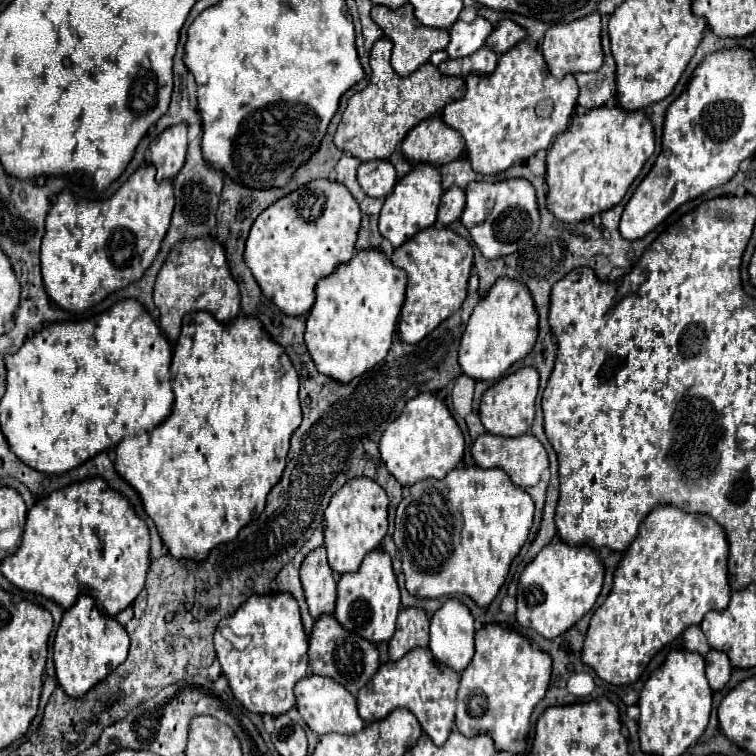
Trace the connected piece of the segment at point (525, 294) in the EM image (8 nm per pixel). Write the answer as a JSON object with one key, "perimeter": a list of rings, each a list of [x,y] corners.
{"perimeter":[[[498,278],[488,296],[476,304],[462,334],[458,350],[462,372],[474,380],[498,380],[514,362],[522,360],[534,348],[536,336],[538,312],[528,286],[512,278]]]}

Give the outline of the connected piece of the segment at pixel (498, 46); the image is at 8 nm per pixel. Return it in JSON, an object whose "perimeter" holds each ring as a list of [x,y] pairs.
{"perimeter":[[[500,20],[498,26],[492,30],[492,34],[488,36],[486,46],[500,56],[500,54],[508,52],[508,48],[512,48],[514,44],[518,44],[524,38],[526,38],[526,30],[522,26],[514,24],[512,20]]]}

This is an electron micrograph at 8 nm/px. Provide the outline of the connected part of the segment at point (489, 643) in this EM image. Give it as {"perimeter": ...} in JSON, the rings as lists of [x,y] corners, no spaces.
{"perimeter":[[[486,624],[476,632],[476,652],[468,668],[462,672],[462,682],[456,700],[456,726],[464,736],[490,734],[498,750],[508,750],[512,754],[522,754],[528,748],[530,716],[534,706],[544,698],[552,674],[552,658],[544,650],[532,648],[532,644],[514,630],[502,628],[498,624]]]}

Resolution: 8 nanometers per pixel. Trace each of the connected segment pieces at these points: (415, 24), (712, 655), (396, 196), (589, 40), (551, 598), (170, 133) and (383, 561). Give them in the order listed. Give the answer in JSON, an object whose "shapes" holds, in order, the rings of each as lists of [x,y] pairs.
{"shapes":[[[[404,4],[396,10],[390,10],[386,6],[374,6],[372,8],[372,20],[382,28],[382,32],[386,34],[386,38],[392,40],[394,50],[392,50],[392,68],[400,74],[400,76],[410,76],[416,68],[420,68],[420,64],[428,62],[428,58],[432,56],[432,52],[444,50],[448,44],[448,30],[440,30],[440,28],[428,28],[424,24],[420,24],[414,16],[414,8],[412,4]]],[[[710,650],[704,660],[706,660],[706,678],[710,682],[710,688],[722,690],[724,684],[730,680],[730,672],[732,672],[732,664],[728,656],[720,650]]],[[[416,164],[404,178],[400,178],[384,202],[380,212],[380,232],[396,248],[410,240],[416,232],[434,226],[436,210],[442,196],[442,176],[432,164]]],[[[592,12],[584,18],[572,20],[568,24],[552,26],[546,32],[544,42],[540,46],[550,74],[554,78],[562,78],[564,74],[596,72],[604,62],[604,52],[602,52],[602,44],[600,44],[600,28],[602,28],[602,24],[600,24],[600,14],[598,12]]],[[[562,540],[546,544],[536,558],[526,564],[518,580],[518,624],[532,628],[544,638],[556,638],[574,626],[598,600],[604,578],[604,566],[588,546],[570,546]]],[[[174,124],[166,128],[152,144],[150,144],[150,162],[156,166],[158,174],[156,180],[174,178],[176,172],[184,166],[186,150],[188,150],[188,138],[186,138],[188,124]]],[[[380,548],[372,550],[364,558],[360,570],[340,576],[334,616],[344,628],[356,632],[358,636],[364,636],[368,642],[374,644],[388,642],[394,634],[398,610],[400,610],[400,590],[398,590],[396,574],[392,570],[390,556],[384,550]]]]}

